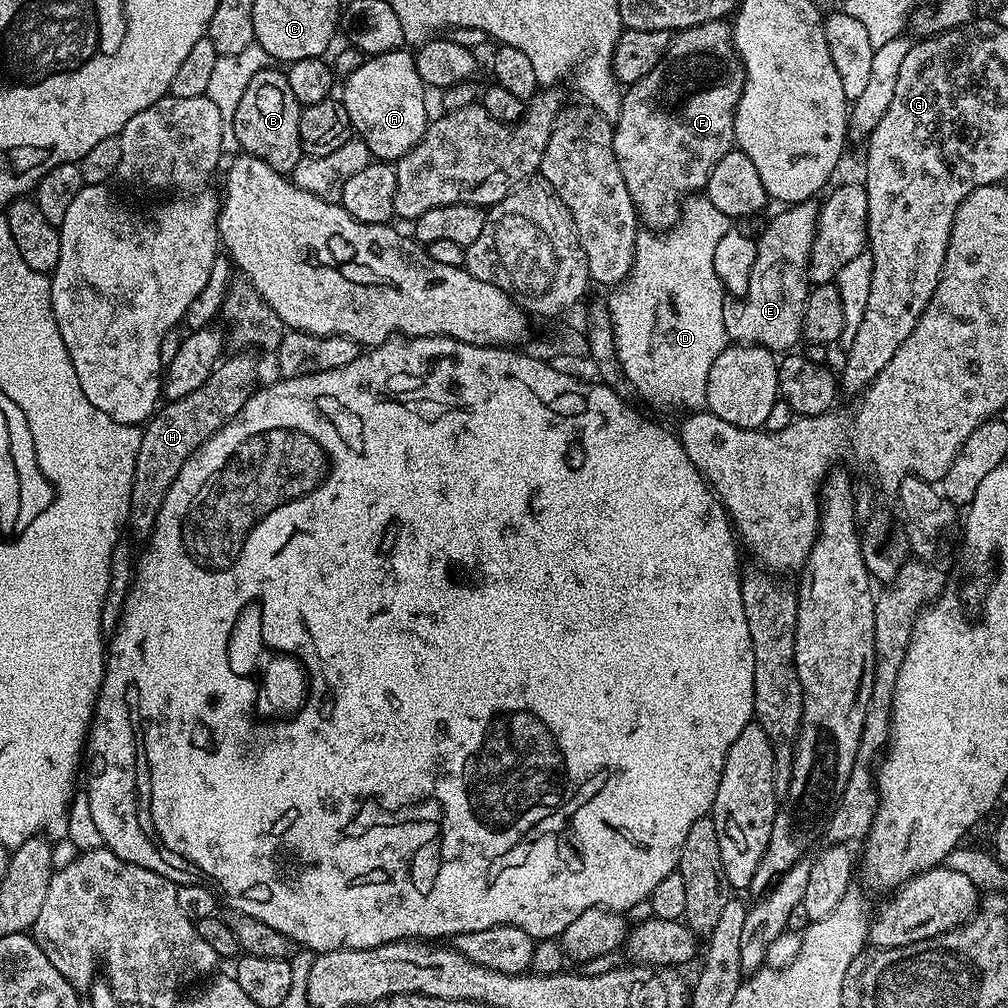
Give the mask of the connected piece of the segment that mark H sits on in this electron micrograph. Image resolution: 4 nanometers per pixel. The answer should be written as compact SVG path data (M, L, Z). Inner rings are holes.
M229 355L217 364L210 378L206 378L206 382L198 386L198 390L186 394L186 398L167 401L152 419L143 425L138 458L134 466L127 523L134 535L141 538L152 535L158 522L158 510L162 510L162 502L166 502L166 490L170 490L174 478L178 478L178 470L182 470L186 458L190 458L190 454L194 454L218 430L222 430L226 422L233 420L238 410L246 406L246 402L256 391L256 360L252 357L255 355L236 355L240 356Z

